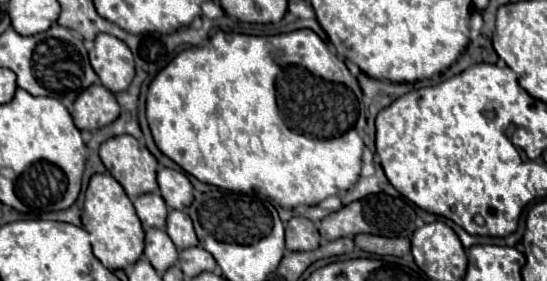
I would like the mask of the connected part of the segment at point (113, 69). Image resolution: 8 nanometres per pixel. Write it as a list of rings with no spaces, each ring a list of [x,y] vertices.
[[[99,34],[95,48],[89,52],[89,60],[107,90],[117,94],[129,88],[135,76],[135,62],[125,42],[111,34]]]

